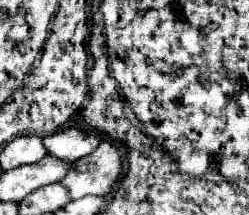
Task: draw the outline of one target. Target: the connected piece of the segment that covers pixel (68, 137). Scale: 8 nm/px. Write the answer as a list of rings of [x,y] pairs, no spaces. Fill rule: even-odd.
[[[66,128],[60,132],[54,132],[52,136],[44,136],[44,148],[48,150],[48,156],[54,156],[58,160],[64,160],[68,164],[88,156],[96,150],[96,144],[102,142],[96,132],[84,132],[80,128]]]

